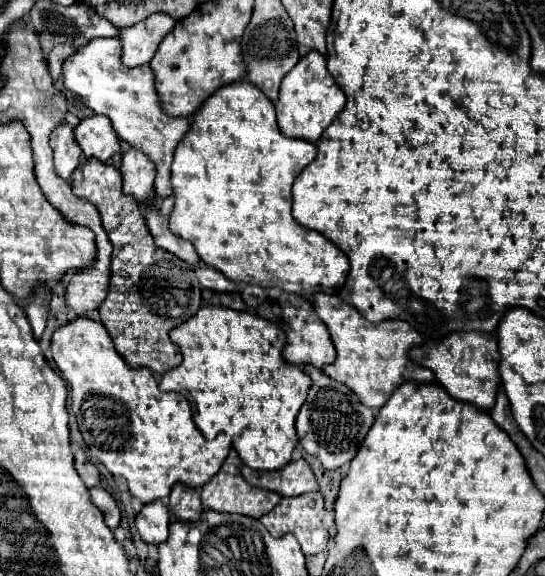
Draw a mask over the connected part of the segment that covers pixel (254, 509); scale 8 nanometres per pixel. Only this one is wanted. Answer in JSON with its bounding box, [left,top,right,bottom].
[201,464,281,518]

